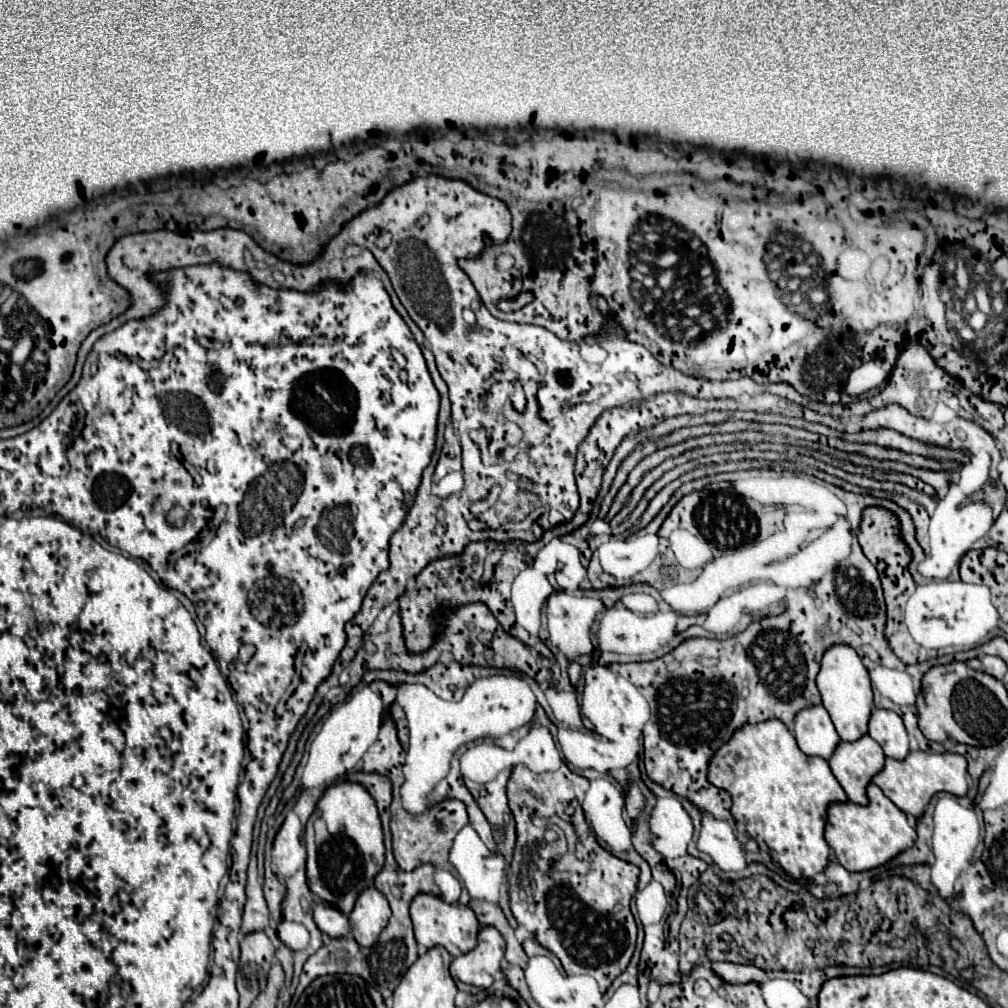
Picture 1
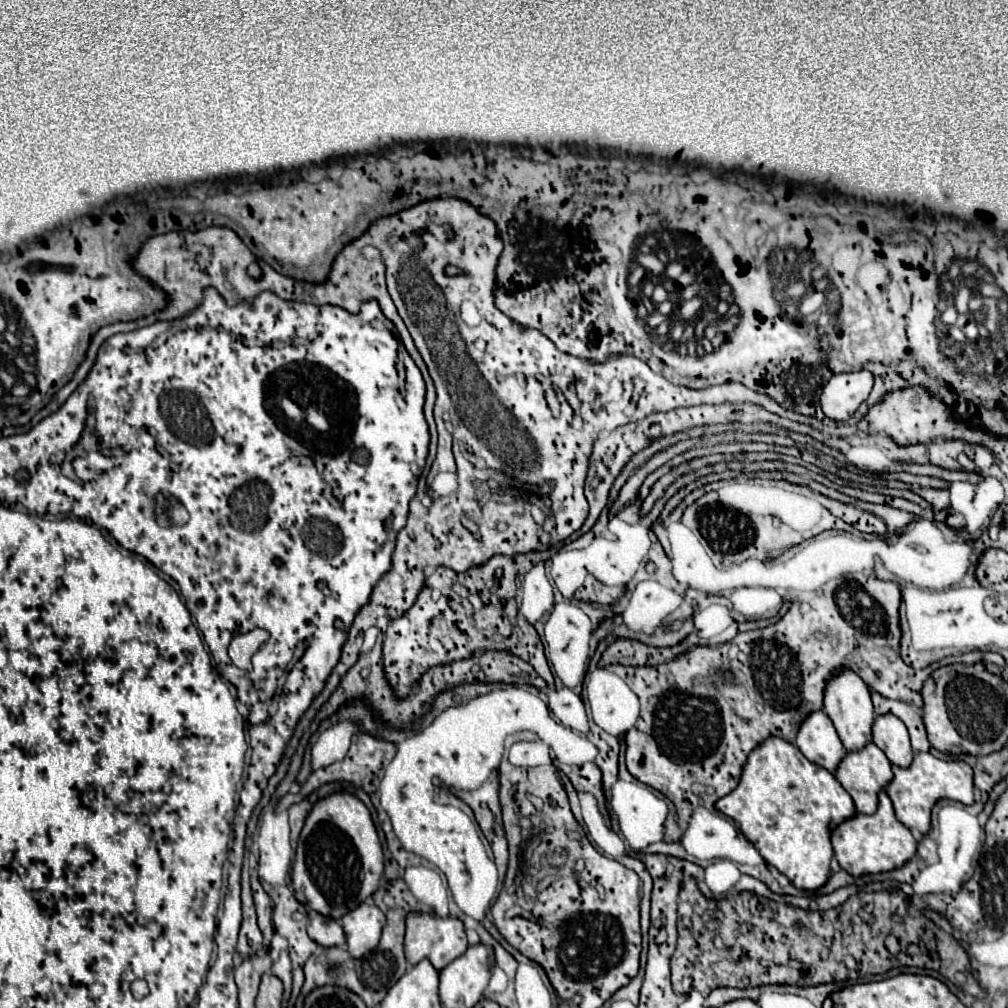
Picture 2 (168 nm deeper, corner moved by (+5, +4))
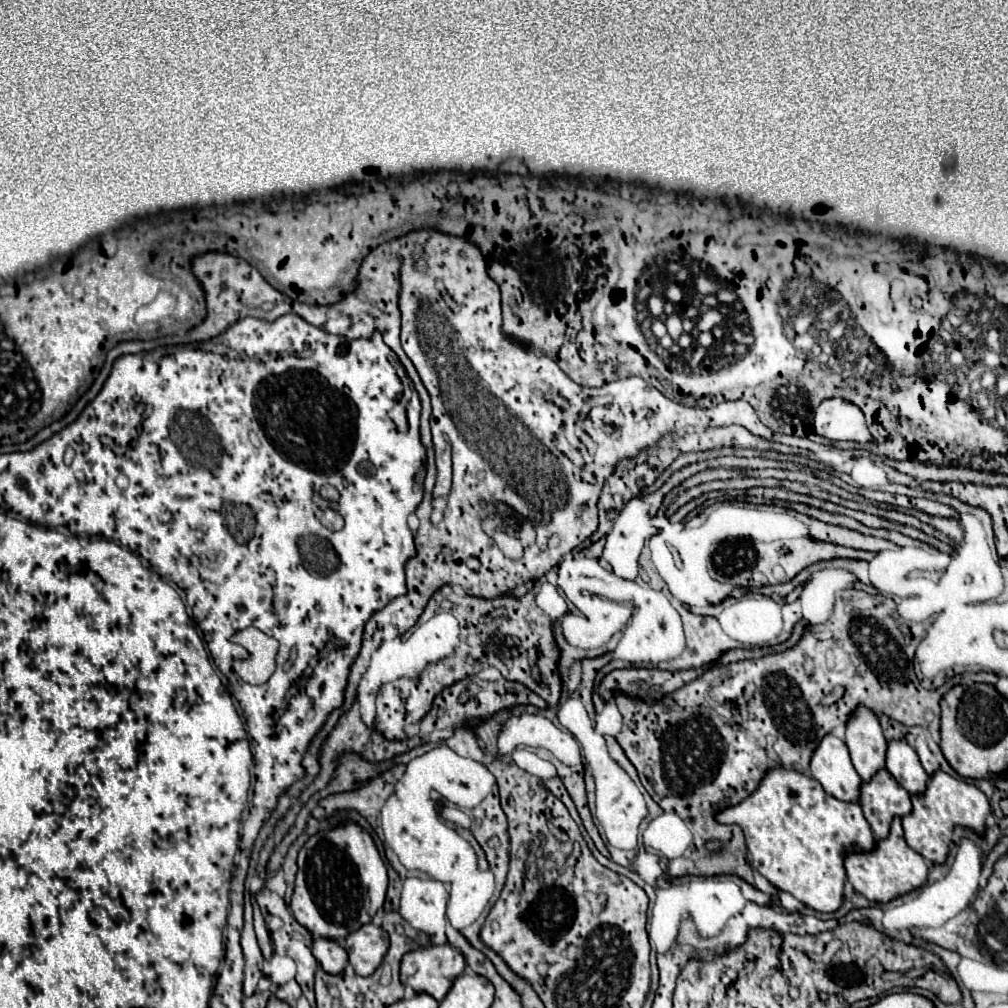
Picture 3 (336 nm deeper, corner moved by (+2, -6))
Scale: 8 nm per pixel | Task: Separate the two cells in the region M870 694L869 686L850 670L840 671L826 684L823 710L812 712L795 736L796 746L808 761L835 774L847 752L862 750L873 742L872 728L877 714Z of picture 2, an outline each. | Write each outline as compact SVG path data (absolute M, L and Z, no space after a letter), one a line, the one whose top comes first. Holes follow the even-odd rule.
M843 670L826 684L823 711L830 717L846 752L862 750L873 742L872 728L877 714L870 698L871 690L864 680L850 670Z
M823 710L812 712L802 722L795 744L808 761L833 774L847 755L834 724Z

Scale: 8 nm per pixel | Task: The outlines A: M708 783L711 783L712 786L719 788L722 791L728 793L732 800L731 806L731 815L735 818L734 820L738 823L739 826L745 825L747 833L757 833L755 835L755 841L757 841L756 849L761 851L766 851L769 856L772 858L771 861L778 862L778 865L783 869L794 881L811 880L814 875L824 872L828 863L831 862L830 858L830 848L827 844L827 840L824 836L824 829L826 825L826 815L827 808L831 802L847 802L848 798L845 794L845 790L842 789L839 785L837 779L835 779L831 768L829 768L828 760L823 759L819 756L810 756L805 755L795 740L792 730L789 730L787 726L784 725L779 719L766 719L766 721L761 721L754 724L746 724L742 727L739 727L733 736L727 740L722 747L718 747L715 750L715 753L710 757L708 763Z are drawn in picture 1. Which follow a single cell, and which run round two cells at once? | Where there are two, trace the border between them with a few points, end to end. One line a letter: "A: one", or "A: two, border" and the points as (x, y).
A: one

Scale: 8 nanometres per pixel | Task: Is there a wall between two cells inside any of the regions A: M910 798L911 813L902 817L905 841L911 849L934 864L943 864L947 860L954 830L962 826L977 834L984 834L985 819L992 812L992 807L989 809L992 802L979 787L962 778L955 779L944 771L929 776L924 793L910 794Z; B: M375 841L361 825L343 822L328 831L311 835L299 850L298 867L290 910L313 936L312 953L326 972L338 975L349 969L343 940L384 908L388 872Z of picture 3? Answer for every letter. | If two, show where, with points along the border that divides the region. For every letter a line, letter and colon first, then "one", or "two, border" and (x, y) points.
A: one
B: two, border (314, 938), (325, 936), (342, 943)

